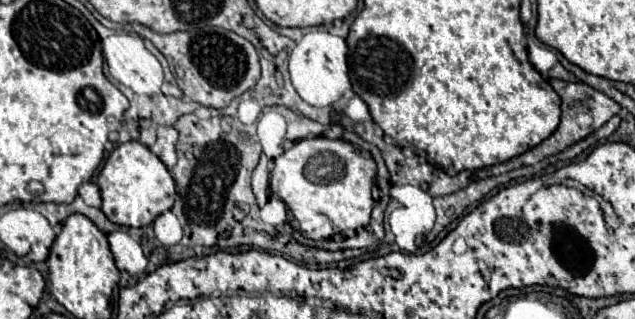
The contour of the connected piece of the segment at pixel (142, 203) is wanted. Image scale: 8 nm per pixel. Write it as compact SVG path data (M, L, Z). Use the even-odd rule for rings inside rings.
M136 140L120 144L110 154L102 172L98 174L98 186L102 194L102 212L118 226L148 226L156 216L170 210L176 198L174 180L166 166L150 152L148 146Z

